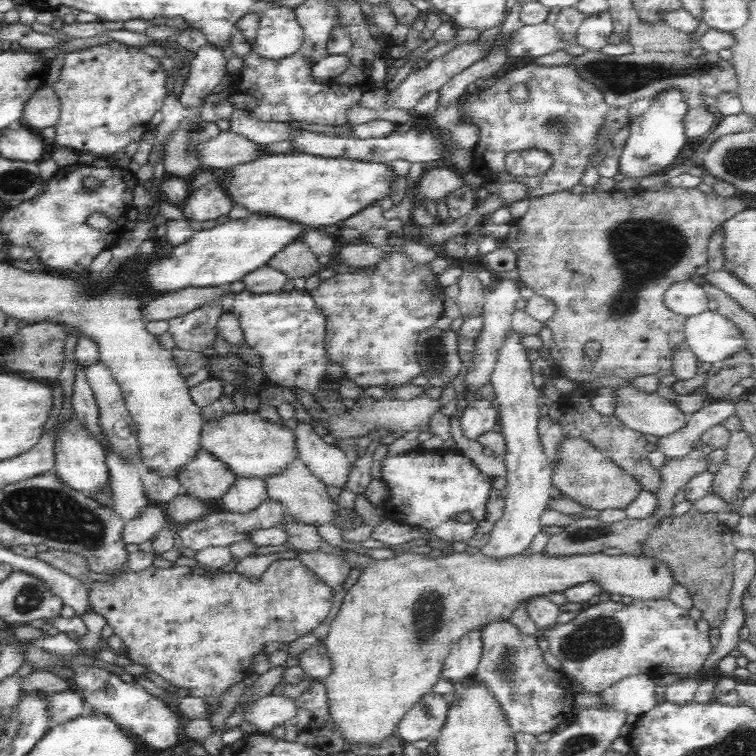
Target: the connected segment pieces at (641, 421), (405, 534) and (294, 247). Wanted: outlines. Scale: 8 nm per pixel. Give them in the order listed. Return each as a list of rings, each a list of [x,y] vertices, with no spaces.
[[[632,385],[620,386],[614,415],[628,429],[665,438],[687,426],[687,415],[672,401],[655,393],[645,393]]]
[[[388,518],[382,520],[380,524],[376,524],[376,530],[372,532],[371,538],[393,548],[406,547],[414,538],[426,538],[429,540],[429,537],[424,534],[422,529],[392,521]]]
[[[302,240],[288,244],[278,254],[272,256],[267,265],[274,270],[283,272],[288,278],[310,278],[318,275],[325,268],[318,263],[318,257]]]

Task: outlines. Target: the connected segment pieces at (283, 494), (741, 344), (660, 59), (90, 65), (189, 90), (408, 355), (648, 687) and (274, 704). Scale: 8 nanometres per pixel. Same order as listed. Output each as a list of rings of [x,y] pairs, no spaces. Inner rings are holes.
[[[299,459],[293,461],[284,473],[265,480],[269,498],[279,502],[283,506],[283,512],[295,518],[302,525],[324,526],[332,524],[338,515],[336,510],[340,509],[338,503],[334,502],[327,494],[325,485],[316,479],[308,467]]]
[[[706,309],[687,317],[684,334],[685,342],[701,363],[714,364],[745,350],[745,338],[737,325],[716,311]]]
[[[586,51],[578,55],[570,62],[574,65],[578,75],[587,82],[592,82],[604,95],[609,107],[627,108],[632,102],[642,98],[652,98],[662,90],[680,90],[684,94],[696,92],[701,95],[710,94],[717,97],[722,92],[734,92],[738,90],[736,70],[730,60],[724,60],[719,53],[700,52],[698,54],[686,54],[678,56],[675,52],[637,52],[634,51],[624,56],[606,56],[602,51]]]
[[[110,39],[105,43],[97,44],[96,46],[91,46],[88,48],[83,48],[77,51],[67,52],[65,56],[65,61],[63,64],[62,72],[60,74],[60,79],[52,84],[52,88],[56,91],[58,99],[60,99],[60,118],[58,122],[54,124],[55,131],[55,142],[60,147],[76,148],[76,150],[84,150],[84,152],[97,154],[100,158],[108,158],[112,155],[119,155],[121,149],[128,146],[130,142],[139,141],[146,131],[149,130],[150,121],[154,116],[155,112],[161,110],[161,106],[164,97],[167,95],[166,81],[167,76],[165,74],[162,64],[158,58],[152,57],[152,55],[146,54],[146,51],[142,47],[136,45],[125,45],[114,39]]]
[[[214,45],[200,47],[190,62],[190,74],[184,84],[179,101],[186,109],[196,108],[227,74],[224,51]]]
[[[385,249],[382,262],[366,266],[364,271],[338,273],[323,281],[310,294],[326,317],[326,353],[330,362],[342,366],[344,378],[362,387],[387,385],[386,390],[409,383],[422,375],[416,356],[416,341],[421,330],[430,328],[442,317],[444,291],[428,264],[415,265],[404,253],[390,253]]]
[[[638,674],[619,680],[603,690],[600,697],[616,711],[642,716],[658,705],[656,688],[652,677]]]
[[[269,695],[254,701],[246,709],[243,720],[250,722],[259,733],[268,733],[295,714],[293,699]]]

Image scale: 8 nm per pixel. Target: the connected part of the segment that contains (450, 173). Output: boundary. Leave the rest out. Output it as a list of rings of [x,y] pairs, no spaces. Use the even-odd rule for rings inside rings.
[[[435,165],[422,173],[416,184],[416,198],[426,198],[436,203],[438,200],[444,200],[448,194],[456,192],[462,185],[462,175],[450,168]]]

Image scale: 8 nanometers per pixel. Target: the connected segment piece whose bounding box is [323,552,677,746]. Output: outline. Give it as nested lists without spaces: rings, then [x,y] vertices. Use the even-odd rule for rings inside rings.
[[[396,552],[396,556],[391,560],[374,560],[373,564],[368,566],[368,569],[361,572],[355,585],[347,590],[338,613],[330,622],[330,628],[324,640],[326,650],[331,658],[330,674],[328,674],[326,678],[323,678],[328,696],[329,717],[332,719],[337,730],[339,730],[343,740],[348,744],[353,744],[354,746],[358,746],[358,744],[380,746],[386,738],[390,738],[392,734],[398,734],[398,724],[400,724],[400,720],[402,720],[404,714],[406,714],[412,706],[420,702],[426,694],[433,693],[434,686],[442,680],[442,668],[445,658],[449,655],[452,645],[458,642],[463,634],[485,627],[490,622],[508,621],[510,615],[516,610],[520,602],[526,599],[530,600],[530,598],[545,596],[549,592],[564,592],[566,589],[571,589],[585,582],[597,582],[601,592],[630,596],[634,601],[636,599],[668,599],[672,586],[677,583],[672,576],[671,568],[669,568],[667,564],[656,558],[653,560],[645,555],[631,556],[630,554],[621,554],[619,556],[608,556],[608,554],[597,553],[568,557],[548,557],[548,555],[544,555],[544,552],[542,552],[530,556],[518,554],[516,557],[503,559],[502,561],[494,561],[494,559],[484,557],[480,552],[474,555],[466,554],[466,552],[461,554],[454,553],[450,556],[442,555],[438,558],[431,558],[425,554],[411,554],[410,552],[400,552],[399,554]]]

